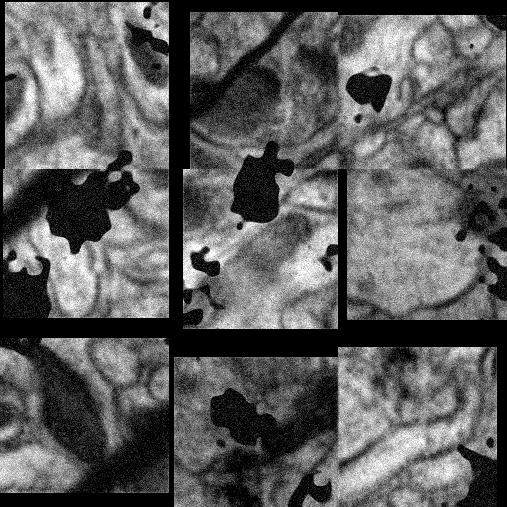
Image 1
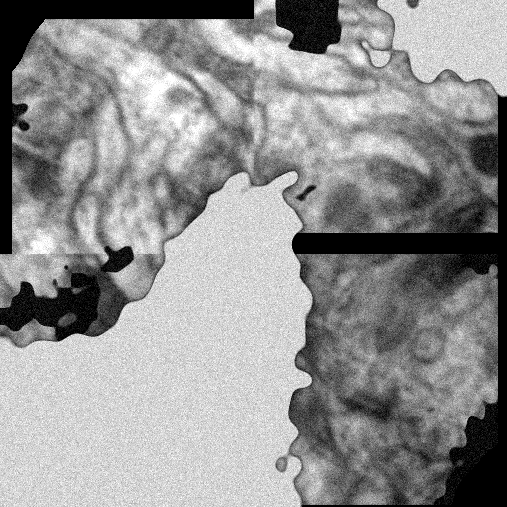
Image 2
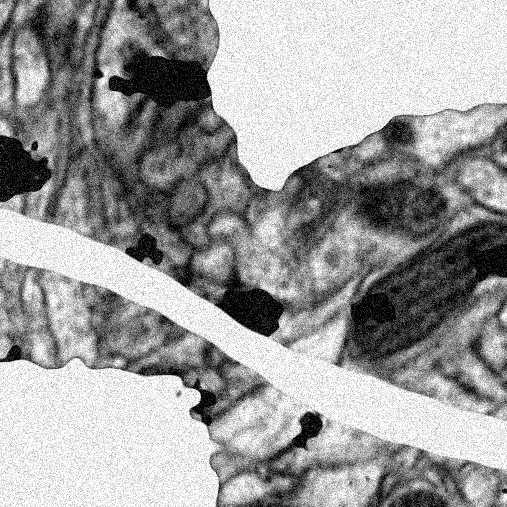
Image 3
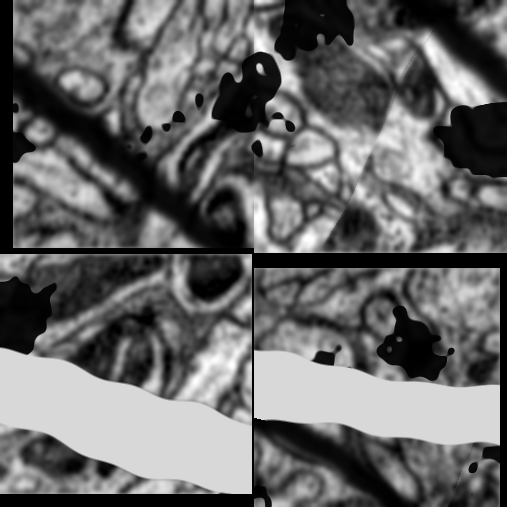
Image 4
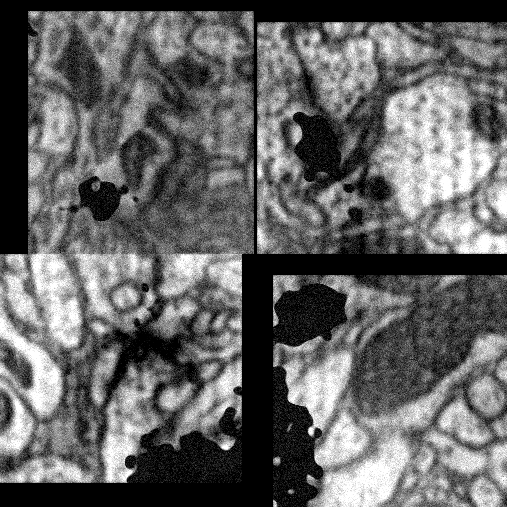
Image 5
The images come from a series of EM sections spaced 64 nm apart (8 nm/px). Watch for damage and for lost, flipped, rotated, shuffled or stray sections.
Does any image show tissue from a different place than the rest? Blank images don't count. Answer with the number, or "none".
none

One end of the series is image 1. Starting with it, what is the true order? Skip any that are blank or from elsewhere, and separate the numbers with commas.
1, 4, 2, 5, 3

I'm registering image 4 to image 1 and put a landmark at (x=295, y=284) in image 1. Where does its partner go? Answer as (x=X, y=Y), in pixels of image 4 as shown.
(x=293, y=79)

